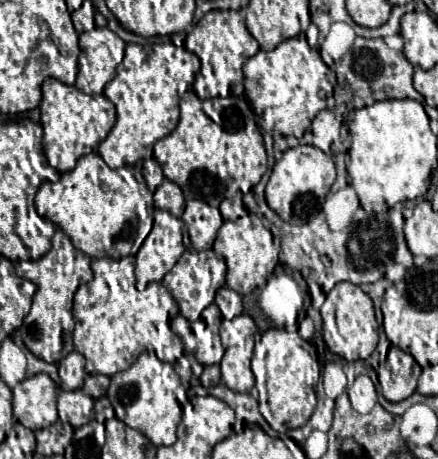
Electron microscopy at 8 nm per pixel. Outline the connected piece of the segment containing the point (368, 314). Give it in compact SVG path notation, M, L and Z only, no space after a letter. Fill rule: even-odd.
M350 282L337 283L326 294L320 313L323 321L322 336L330 352L349 362L366 360L372 355L378 345L378 323L374 317L372 299L358 285Z

